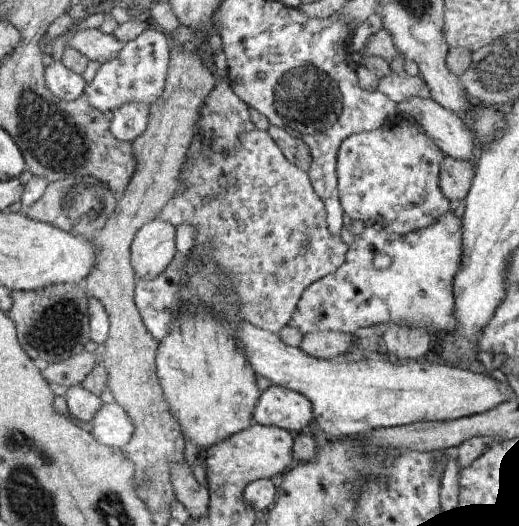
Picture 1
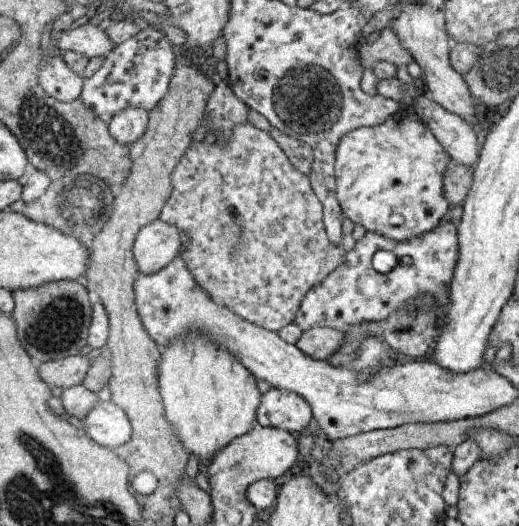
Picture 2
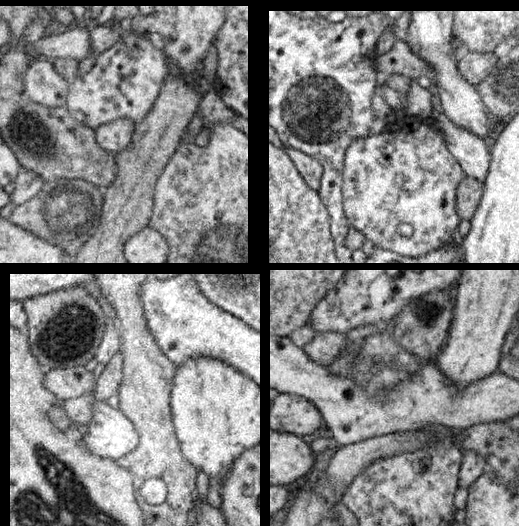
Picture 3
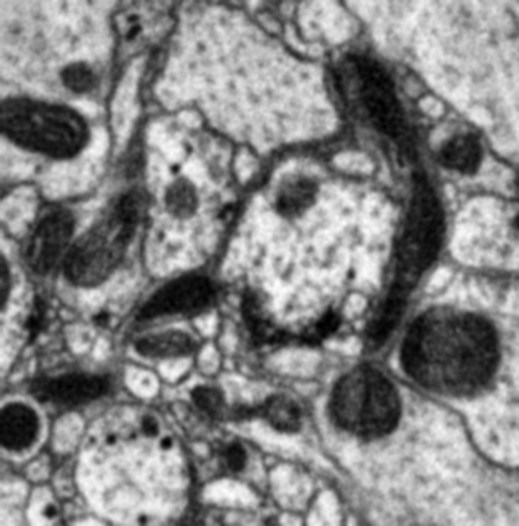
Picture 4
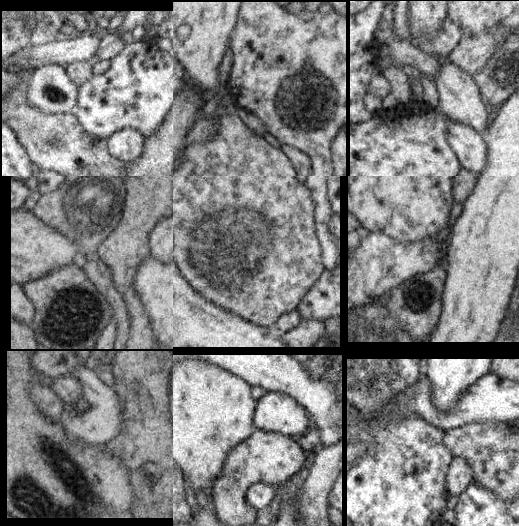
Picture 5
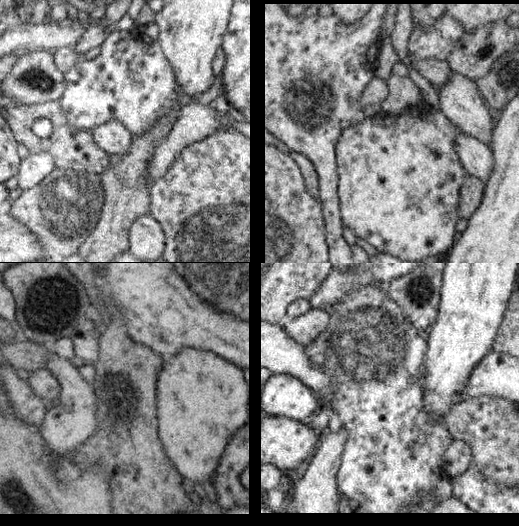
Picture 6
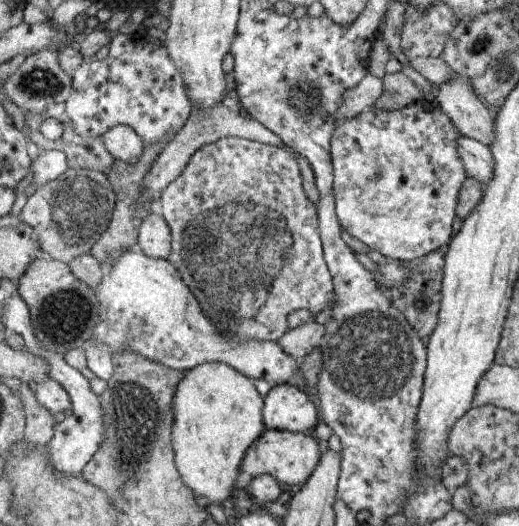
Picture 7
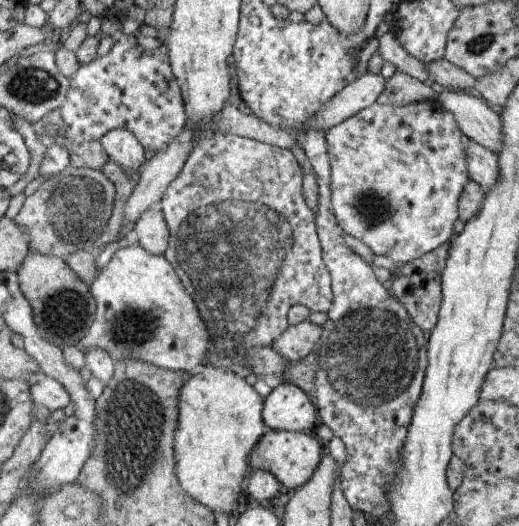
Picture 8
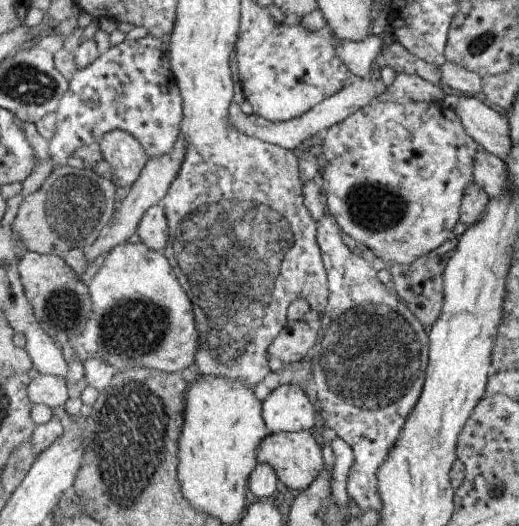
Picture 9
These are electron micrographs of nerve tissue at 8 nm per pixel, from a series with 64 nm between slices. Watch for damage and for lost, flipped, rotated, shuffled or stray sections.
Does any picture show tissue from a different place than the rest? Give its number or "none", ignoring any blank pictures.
4

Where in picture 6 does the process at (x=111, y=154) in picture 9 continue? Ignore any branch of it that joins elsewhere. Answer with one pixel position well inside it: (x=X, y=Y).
(x=114, y=137)

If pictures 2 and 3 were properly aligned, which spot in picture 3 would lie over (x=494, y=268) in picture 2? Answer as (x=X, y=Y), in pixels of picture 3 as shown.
(x=504, y=274)

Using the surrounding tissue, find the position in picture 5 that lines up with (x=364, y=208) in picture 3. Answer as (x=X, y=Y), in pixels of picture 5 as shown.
(x=357, y=189)

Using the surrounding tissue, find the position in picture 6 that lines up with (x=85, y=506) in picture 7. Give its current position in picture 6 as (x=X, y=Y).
(x=74, y=494)

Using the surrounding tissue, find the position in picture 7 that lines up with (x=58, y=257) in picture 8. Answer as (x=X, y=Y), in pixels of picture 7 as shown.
(x=58, y=257)

